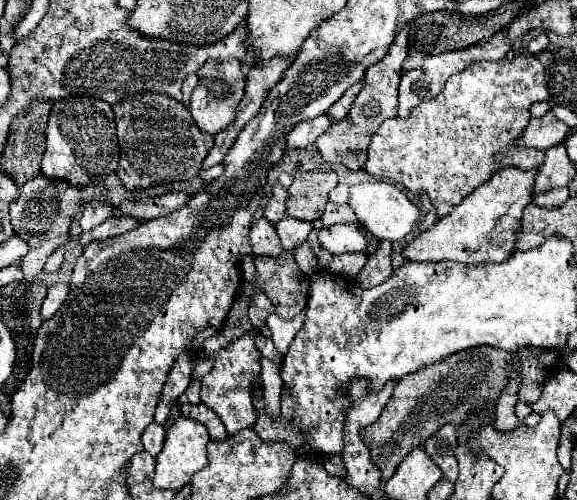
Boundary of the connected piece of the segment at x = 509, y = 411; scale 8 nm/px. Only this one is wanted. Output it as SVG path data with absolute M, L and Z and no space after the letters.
M511 374L511 382L509 386L503 390L499 402L497 402L497 414L495 414L495 420L493 420L493 426L497 430L505 430L509 432L511 428L517 428L521 422L515 418L515 404L517 404L517 384L519 384L519 378L515 374Z

